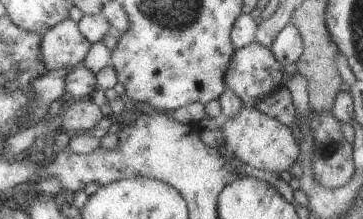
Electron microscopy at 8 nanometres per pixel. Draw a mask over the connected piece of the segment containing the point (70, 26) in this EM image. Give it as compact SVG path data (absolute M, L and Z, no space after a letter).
M70 17L41 36L40 55L48 70L73 68L81 64L92 46L81 33L78 23Z

